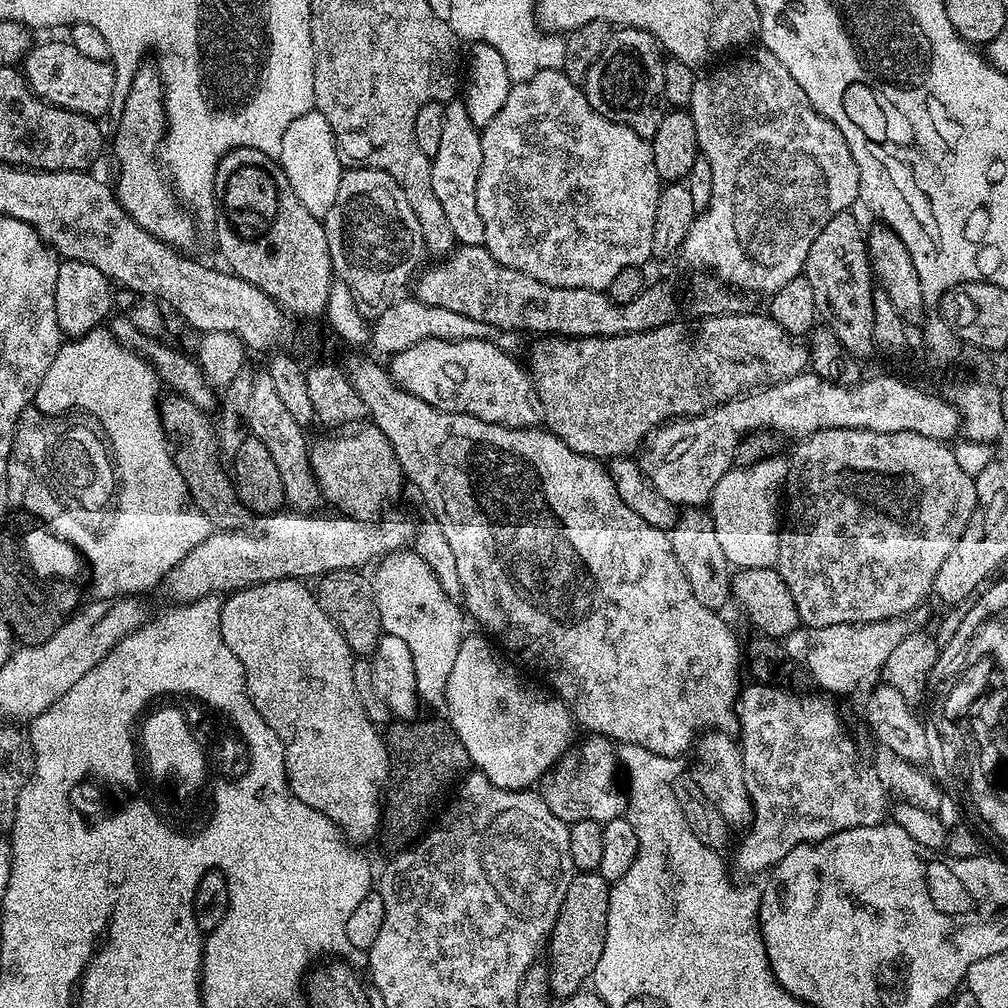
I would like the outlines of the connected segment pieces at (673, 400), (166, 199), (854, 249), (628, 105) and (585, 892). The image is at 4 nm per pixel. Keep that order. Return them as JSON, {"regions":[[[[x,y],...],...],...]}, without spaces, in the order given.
{"regions":[[[[745,310],[735,314],[725,314],[722,316],[709,316],[707,318],[689,319],[689,324],[676,324],[669,322],[660,328],[652,328],[648,332],[635,332],[625,336],[582,336],[579,338],[540,338],[532,348],[532,353],[526,360],[526,368],[532,378],[532,386],[536,390],[536,398],[542,413],[542,420],[545,425],[560,439],[583,456],[593,458],[628,458],[633,455],[647,441],[648,437],[660,427],[677,418],[687,418],[690,416],[700,416],[704,412],[709,412],[712,408],[717,408],[728,400],[735,400],[737,396],[753,391],[761,386],[777,384],[783,380],[789,380],[797,376],[799,372],[805,371],[809,367],[808,349],[799,339],[793,338],[774,322],[771,316]]],[[[144,62],[136,69],[136,76],[132,79],[127,95],[122,98],[122,104],[124,109],[120,112],[120,125],[116,128],[116,145],[112,148],[113,154],[116,155],[117,180],[116,184],[114,183],[116,200],[128,212],[128,217],[142,230],[177,250],[188,250],[184,248],[190,247],[196,240],[197,221],[193,213],[176,195],[161,165],[160,168],[156,165],[156,156],[158,160],[158,153],[161,151],[162,141],[166,135],[166,121],[164,119],[164,83],[160,80],[159,71],[153,65],[151,68],[148,62]]],[[[851,211],[839,212],[826,222],[822,234],[814,238],[802,275],[814,286],[814,302],[817,313],[826,319],[827,327],[838,334],[838,342],[857,358],[874,352],[874,277],[868,258],[868,242],[865,229],[860,229]]],[[[617,27],[613,31],[612,37],[606,42],[606,50],[590,66],[590,74],[584,79],[582,85],[584,96],[606,118],[610,118],[619,124],[627,124],[634,134],[651,138],[658,130],[658,122],[662,122],[666,111],[666,101],[664,98],[664,62],[666,56],[656,39],[649,32],[644,32],[640,28]]],[[[599,871],[573,875],[546,946],[548,973],[553,995],[557,999],[573,996],[581,991],[591,979],[593,970],[597,968],[598,960],[602,956],[602,946],[605,945],[610,888],[611,885]]]]}

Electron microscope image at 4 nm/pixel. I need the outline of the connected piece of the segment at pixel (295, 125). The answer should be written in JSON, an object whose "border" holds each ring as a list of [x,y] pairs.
{"border":[[[307,112],[302,114],[302,118],[294,118],[294,122],[286,126],[278,163],[286,174],[286,182],[290,182],[290,190],[294,190],[298,202],[302,202],[302,206],[306,206],[306,210],[310,210],[314,218],[324,221],[330,214],[330,206],[334,206],[334,198],[338,198],[342,161],[336,147],[336,139],[330,130],[330,122],[326,122],[321,112]]]}

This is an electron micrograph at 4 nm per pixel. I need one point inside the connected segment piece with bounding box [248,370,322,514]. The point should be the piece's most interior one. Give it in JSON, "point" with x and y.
{"point":[269,420]}

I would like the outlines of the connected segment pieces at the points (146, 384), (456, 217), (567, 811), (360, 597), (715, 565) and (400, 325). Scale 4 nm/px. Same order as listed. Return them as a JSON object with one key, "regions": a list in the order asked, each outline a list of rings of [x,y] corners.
{"regions":[[[[97,330],[94,332],[87,332],[85,336],[79,338],[72,338],[67,341],[58,350],[58,354],[54,358],[54,362],[50,366],[50,370],[46,370],[46,378],[42,378],[42,382],[36,391],[36,399],[34,401],[35,408],[38,411],[48,414],[51,411],[60,411],[61,408],[68,408],[68,405],[83,405],[86,408],[91,408],[104,420],[107,424],[109,432],[112,432],[113,439],[116,440],[116,451],[123,464],[124,469],[124,497],[120,510],[120,532],[112,532],[112,536],[108,536],[108,544],[104,544],[104,540],[100,539],[100,544],[84,544],[84,548],[88,548],[88,552],[92,552],[92,560],[96,560],[96,573],[90,576],[90,583],[92,588],[96,591],[95,595],[102,600],[115,600],[122,596],[136,596],[137,594],[144,594],[147,588],[152,588],[161,583],[167,577],[170,570],[174,570],[174,566],[178,566],[178,562],[182,562],[182,558],[186,558],[186,554],[190,554],[196,546],[203,542],[208,536],[211,536],[214,531],[214,525],[206,518],[206,514],[197,506],[196,501],[192,499],[192,495],[188,492],[186,482],[182,478],[182,474],[176,469],[176,461],[173,453],[170,451],[170,444],[166,439],[166,433],[162,422],[160,421],[160,409],[158,401],[161,399],[162,381],[156,375],[156,369],[144,359],[139,356],[137,352],[131,352],[129,348],[122,347],[108,330]]],[[[453,98],[444,104],[444,121],[442,122],[442,139],[438,146],[438,154],[432,161],[432,181],[434,195],[442,202],[442,211],[450,222],[450,230],[454,230],[457,245],[483,245],[486,226],[482,222],[482,214],[478,214],[478,174],[482,170],[481,129],[472,121],[466,110],[463,99]]],[[[595,734],[587,737],[588,741],[580,748],[580,753],[576,756],[576,761],[571,760],[571,755],[565,754],[556,761],[554,767],[538,781],[538,791],[540,797],[546,802],[546,806],[550,806],[550,810],[554,810],[554,814],[558,814],[558,818],[562,818],[565,822],[574,820],[598,820],[607,822],[616,816],[624,816],[626,812],[626,792],[616,781],[616,772],[618,776],[618,752],[614,747],[613,741],[607,736],[597,736]]],[[[335,568],[319,577],[314,584],[314,595],[322,610],[326,610],[342,638],[346,638],[350,650],[360,658],[371,657],[382,635],[376,590],[373,581],[369,577],[367,580],[364,574],[355,568]]],[[[688,506],[676,517],[676,523],[668,532],[670,546],[674,550],[674,558],[682,566],[682,572],[690,581],[694,590],[694,598],[702,602],[702,606],[724,610],[732,600],[733,569],[730,567],[726,554],[722,554],[722,546],[718,543],[718,534],[714,530],[711,515],[703,507]]],[[[397,298],[370,324],[370,344],[380,352],[395,354],[423,340],[492,340],[494,329],[486,322],[466,318],[466,314],[454,314],[440,306],[430,306],[415,298]]]]}

